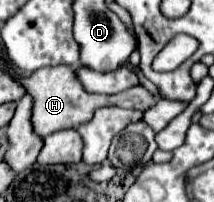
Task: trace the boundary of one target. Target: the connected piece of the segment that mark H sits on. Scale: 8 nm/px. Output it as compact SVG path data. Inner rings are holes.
M49 66L49 68L39 68L28 78L19 77L20 83L25 86L25 90L33 98L33 108L31 108L31 124L37 136L45 138L47 134L53 134L57 130L65 128L77 128L83 122L89 122L93 118L95 108L99 106L123 106L123 108L135 108L139 112L149 110L155 106L157 98L143 86L133 86L131 90L125 90L123 94L115 96L97 96L89 94L83 90L79 84L75 70L71 66Z

